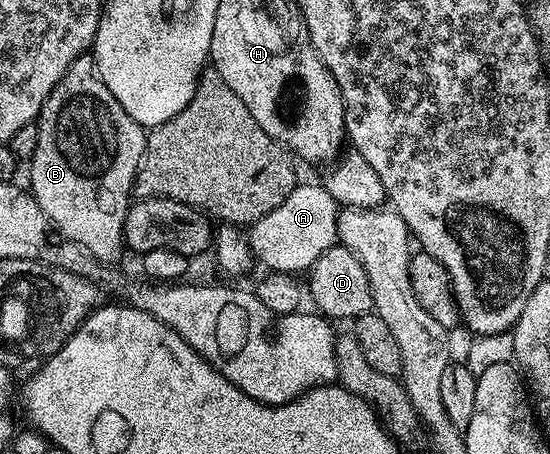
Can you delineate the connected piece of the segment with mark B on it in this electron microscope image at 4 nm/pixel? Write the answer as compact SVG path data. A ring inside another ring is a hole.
M91 54L78 56L65 70L61 82L49 94L43 109L39 111L39 137L37 150L29 162L31 168L31 184L29 191L41 210L47 215L48 221L65 238L73 238L93 254L102 264L115 262L125 252L123 227L125 214L133 203L135 175L139 165L143 163L143 146L145 129L138 124L109 94L109 86L101 82L99 71L95 65L95 57Z

